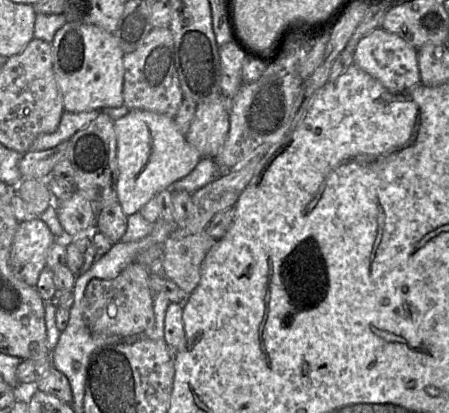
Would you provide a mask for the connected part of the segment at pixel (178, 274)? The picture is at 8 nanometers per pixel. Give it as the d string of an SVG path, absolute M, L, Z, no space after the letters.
M204 230L168 240L160 258L164 277L192 293L200 282L202 264L217 241Z

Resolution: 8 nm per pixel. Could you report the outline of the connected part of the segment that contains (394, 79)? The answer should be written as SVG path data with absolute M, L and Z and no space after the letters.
M377 28L362 38L353 52L354 65L379 81L387 90L400 93L421 83L417 50L403 38Z

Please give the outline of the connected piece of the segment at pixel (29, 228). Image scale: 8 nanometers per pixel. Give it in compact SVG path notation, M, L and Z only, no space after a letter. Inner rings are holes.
M40 218L20 223L10 252L15 275L35 287L40 273L47 267L47 254L55 242L56 237Z

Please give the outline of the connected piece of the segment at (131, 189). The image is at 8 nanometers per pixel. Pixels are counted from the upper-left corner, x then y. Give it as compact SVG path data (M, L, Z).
M129 110L125 116L114 121L114 130L117 140L118 203L127 216L139 213L157 194L169 190L176 181L189 175L202 158L198 150L178 129L174 118L167 115L145 110Z

